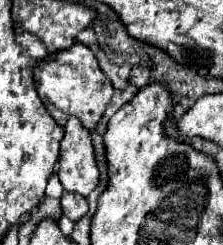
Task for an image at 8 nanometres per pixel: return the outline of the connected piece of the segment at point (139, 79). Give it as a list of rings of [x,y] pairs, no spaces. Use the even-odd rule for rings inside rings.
[[[134,66],[132,72],[130,72],[130,78],[128,78],[134,86],[138,88],[144,88],[148,82],[150,82],[150,68],[142,68],[142,66]]]

